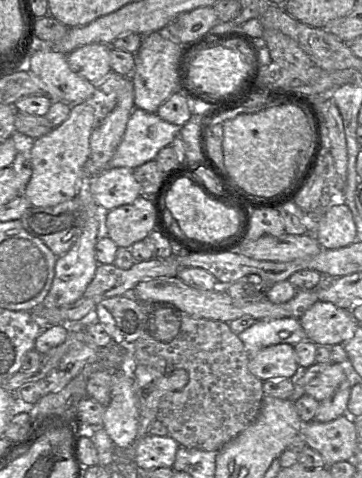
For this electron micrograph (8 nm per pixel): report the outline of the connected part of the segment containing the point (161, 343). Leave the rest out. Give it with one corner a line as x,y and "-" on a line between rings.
140,303
145,314
145,325
139,338
134,341
135,363
153,367
164,375
175,369
185,370
188,375
183,389
162,396
156,420
161,421
167,427
169,436
186,449
219,451
256,421
265,396
263,381
249,371
250,356
243,342
231,330
229,322
193,318
171,303

